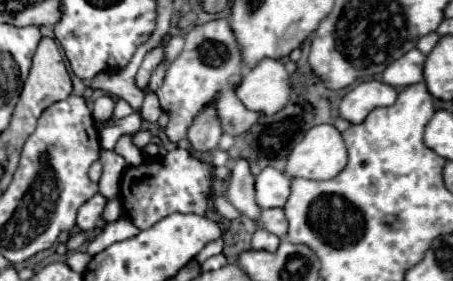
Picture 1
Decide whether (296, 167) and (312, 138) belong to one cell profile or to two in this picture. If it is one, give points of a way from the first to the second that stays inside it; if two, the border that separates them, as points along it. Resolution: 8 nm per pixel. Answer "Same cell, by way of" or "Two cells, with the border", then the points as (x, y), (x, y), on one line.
Same cell, by way of (310, 159)

